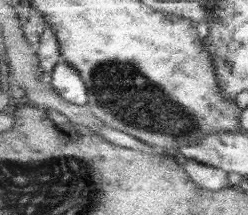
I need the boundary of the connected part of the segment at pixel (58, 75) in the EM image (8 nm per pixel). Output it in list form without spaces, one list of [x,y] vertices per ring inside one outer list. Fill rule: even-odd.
[[[64,61],[58,63],[49,75],[49,79],[53,87],[66,100],[82,106],[88,105],[89,88],[72,65]]]

